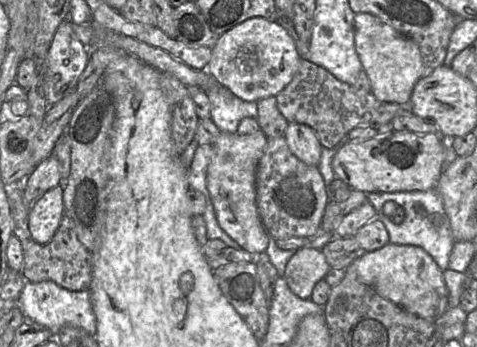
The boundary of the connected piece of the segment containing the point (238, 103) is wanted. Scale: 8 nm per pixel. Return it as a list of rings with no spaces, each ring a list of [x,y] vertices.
[[[209,74],[210,82],[204,88],[211,103],[211,118],[220,132],[234,133],[246,117],[257,118],[257,101],[245,101]]]

